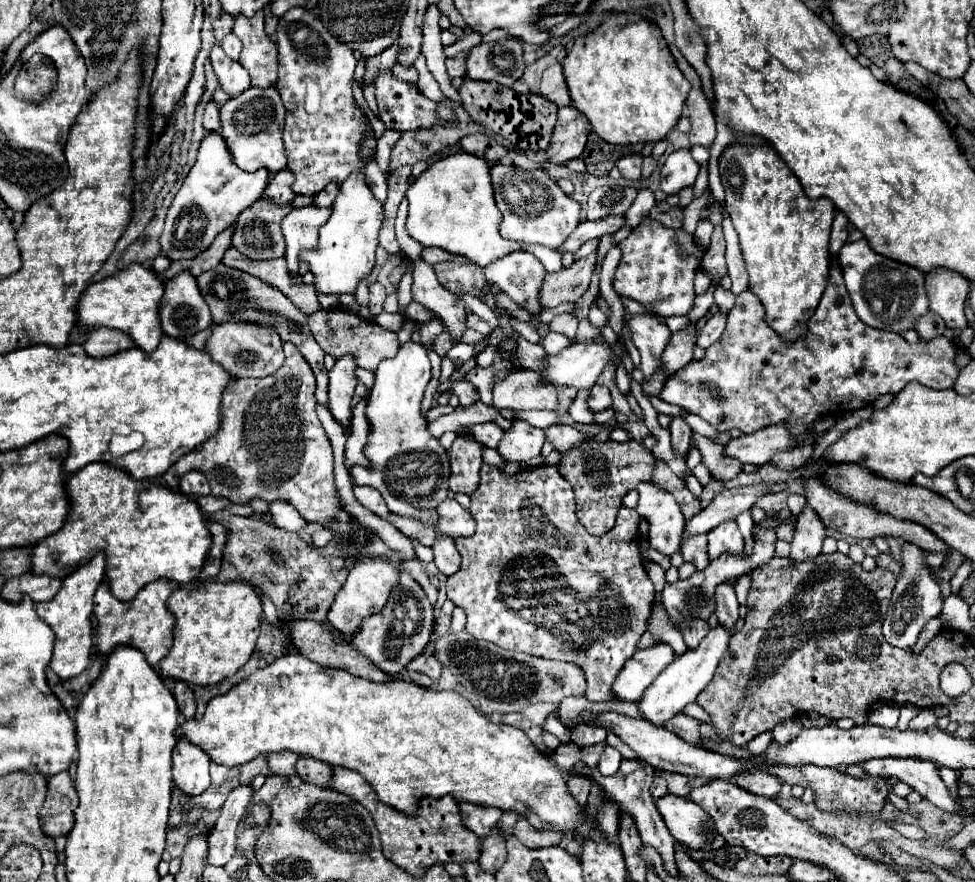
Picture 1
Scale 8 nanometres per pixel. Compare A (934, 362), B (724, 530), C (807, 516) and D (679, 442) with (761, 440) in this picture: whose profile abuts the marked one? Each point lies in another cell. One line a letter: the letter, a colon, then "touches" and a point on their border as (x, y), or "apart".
A: touches (772, 425)
B: apart
C: apart
D: apart

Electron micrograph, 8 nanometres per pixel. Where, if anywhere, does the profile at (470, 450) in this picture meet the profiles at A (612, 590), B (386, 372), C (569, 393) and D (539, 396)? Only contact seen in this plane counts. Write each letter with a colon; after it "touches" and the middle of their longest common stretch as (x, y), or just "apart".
A: touches (479, 479)
B: touches (450, 469)
C: apart
D: apart

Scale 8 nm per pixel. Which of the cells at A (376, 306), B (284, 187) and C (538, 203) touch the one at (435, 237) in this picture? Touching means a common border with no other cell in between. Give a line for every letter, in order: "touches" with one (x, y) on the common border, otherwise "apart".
A: apart
B: apart
C: touches (501, 220)

